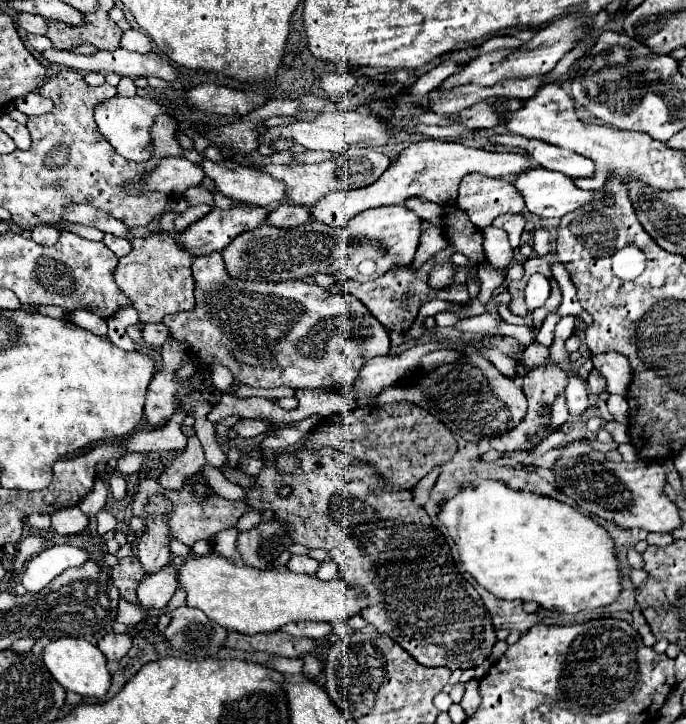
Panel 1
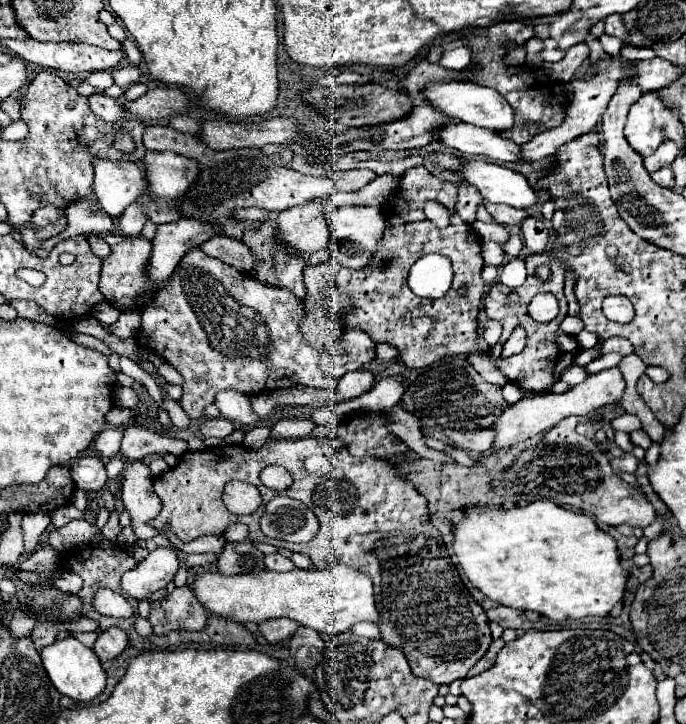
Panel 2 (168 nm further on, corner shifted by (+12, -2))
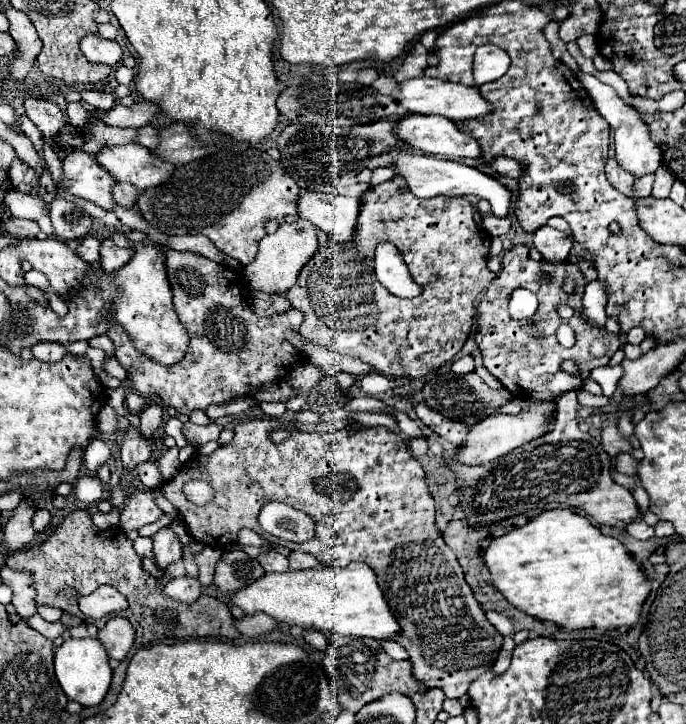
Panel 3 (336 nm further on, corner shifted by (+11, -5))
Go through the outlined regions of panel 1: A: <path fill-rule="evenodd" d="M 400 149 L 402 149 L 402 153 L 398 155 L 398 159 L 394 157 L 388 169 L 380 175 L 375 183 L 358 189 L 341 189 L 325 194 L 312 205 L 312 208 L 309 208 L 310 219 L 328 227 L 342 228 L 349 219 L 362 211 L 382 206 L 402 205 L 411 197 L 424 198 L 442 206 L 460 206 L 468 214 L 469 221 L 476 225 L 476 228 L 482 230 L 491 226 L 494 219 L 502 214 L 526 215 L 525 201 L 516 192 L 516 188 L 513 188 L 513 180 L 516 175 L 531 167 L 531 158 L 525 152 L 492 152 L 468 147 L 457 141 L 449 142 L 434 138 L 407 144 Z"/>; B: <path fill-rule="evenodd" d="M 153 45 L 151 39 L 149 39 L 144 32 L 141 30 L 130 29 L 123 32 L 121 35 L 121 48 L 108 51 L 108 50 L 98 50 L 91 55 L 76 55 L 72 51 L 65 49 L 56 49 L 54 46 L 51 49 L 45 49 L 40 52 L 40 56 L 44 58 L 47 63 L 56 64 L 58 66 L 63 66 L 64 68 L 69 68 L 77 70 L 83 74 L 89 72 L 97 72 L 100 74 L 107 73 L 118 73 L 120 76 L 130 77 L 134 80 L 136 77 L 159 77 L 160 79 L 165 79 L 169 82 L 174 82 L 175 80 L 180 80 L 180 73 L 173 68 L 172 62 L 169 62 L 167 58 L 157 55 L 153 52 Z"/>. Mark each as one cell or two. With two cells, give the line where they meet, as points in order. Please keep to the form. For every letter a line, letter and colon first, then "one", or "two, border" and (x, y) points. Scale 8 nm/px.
A: two, border (512, 182), (504, 178), (487, 176), (477, 171), (469, 172), (458, 184), (456, 204)
B: two, border (121, 48), (141, 53), (152, 52)

